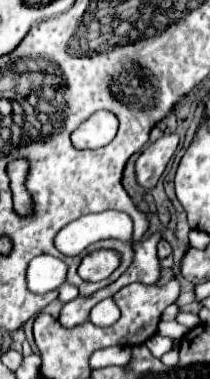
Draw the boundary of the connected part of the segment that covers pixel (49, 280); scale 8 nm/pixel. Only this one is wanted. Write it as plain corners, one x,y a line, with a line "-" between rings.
39,255
27,267
27,287
31,293
47,293
59,289
59,301
67,303
79,295
79,291
65,282
67,266
53,255

